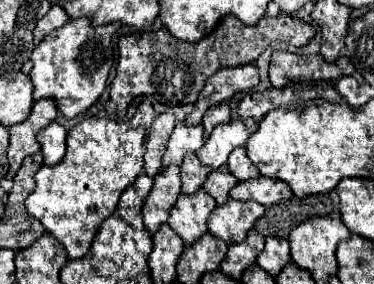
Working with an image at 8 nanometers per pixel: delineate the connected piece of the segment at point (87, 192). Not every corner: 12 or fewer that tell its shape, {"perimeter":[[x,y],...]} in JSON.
{"perimeter":[[155,110],[69,130],[25,208],[71,260],[143,170]]}

